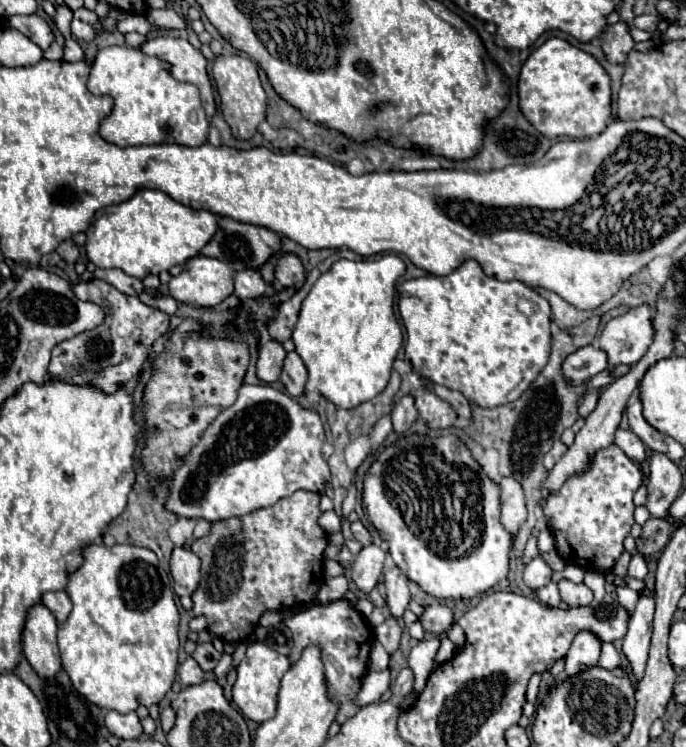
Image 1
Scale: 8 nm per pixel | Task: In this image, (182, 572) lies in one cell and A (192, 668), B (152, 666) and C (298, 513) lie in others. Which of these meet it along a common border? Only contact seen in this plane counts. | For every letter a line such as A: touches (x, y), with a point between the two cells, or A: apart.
A: apart
B: touches (171, 582)
C: touches (199, 568)

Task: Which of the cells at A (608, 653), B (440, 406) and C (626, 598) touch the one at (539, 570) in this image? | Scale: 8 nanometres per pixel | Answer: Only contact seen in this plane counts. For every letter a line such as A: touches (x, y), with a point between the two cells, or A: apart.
A: apart
B: apart
C: apart

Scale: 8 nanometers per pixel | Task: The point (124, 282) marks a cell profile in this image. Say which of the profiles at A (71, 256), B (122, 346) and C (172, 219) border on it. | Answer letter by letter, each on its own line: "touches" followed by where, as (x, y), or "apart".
A: apart
B: touches (115, 287)
C: touches (122, 271)

